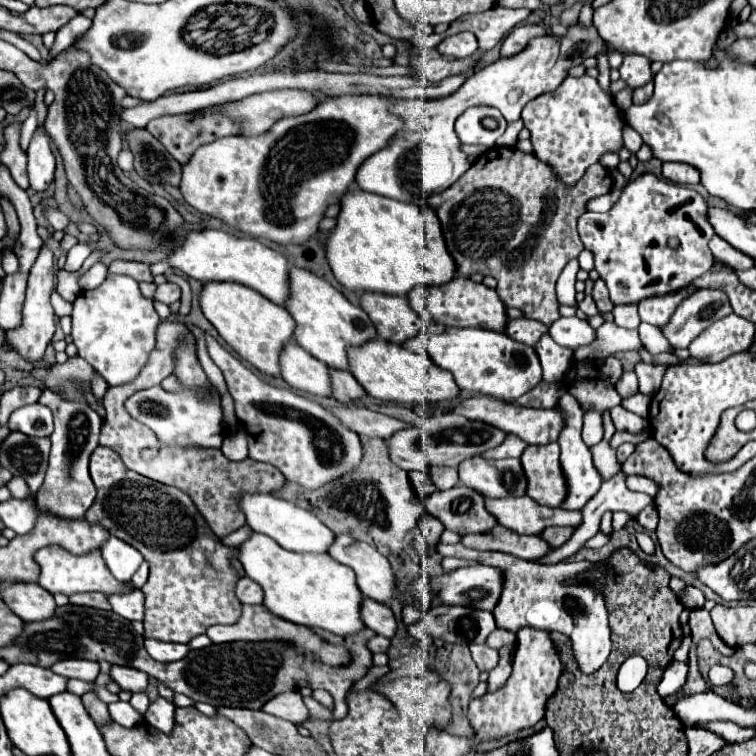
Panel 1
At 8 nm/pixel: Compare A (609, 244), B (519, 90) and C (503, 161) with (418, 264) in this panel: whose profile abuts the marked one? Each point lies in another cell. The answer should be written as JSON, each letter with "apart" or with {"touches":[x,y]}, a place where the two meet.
{"A":"apart","B":{"touches":[389,197]},"C":{"touches":[443,237]}}

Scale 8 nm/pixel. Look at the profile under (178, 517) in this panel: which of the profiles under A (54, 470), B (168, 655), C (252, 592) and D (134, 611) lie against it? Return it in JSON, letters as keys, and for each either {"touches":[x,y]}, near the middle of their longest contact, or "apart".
{"A":{"touches":[92,481]},"B":{"touches":[165,641]},"C":{"touches":[236,594]},"D":{"touches":[143,604]}}

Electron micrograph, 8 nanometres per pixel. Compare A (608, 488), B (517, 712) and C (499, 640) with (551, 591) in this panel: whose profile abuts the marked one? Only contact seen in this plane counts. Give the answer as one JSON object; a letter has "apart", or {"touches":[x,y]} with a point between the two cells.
{"A":{"touches":[550,563]},"B":{"touches":[534,628]},"C":{"touches":[506,629]}}

